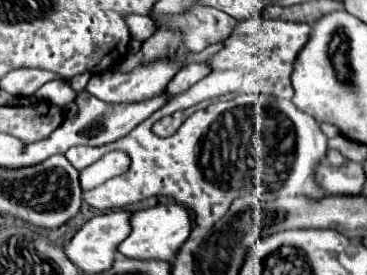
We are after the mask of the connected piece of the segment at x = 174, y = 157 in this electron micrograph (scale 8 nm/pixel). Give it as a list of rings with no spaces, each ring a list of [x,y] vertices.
[[[190,88],[144,120],[144,124],[138,124],[128,136],[96,148],[70,148],[66,158],[76,170],[84,170],[110,150],[124,150],[132,158],[132,168],[126,174],[84,192],[84,200],[98,210],[108,210],[124,208],[158,194],[172,196],[178,204],[188,206],[196,214],[191,236],[201,236],[228,212],[234,198],[244,196],[248,190],[256,198],[266,196],[266,200],[298,194],[308,198],[324,196],[324,190],[320,190],[314,180],[314,172],[328,152],[328,138],[320,130],[320,124],[306,112],[298,110],[290,100],[264,94],[244,94],[192,114],[192,118],[188,118],[170,138],[158,138],[152,134],[150,128],[156,120],[182,108],[190,108]]]

